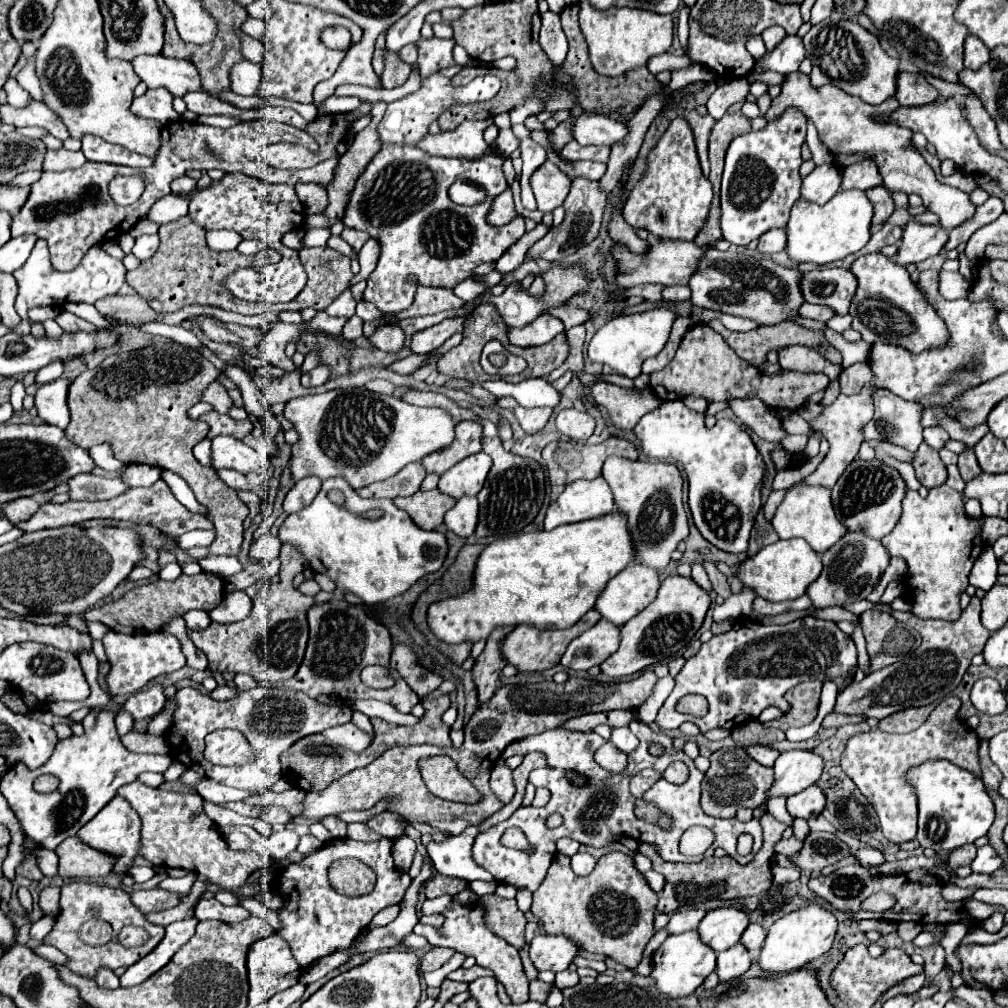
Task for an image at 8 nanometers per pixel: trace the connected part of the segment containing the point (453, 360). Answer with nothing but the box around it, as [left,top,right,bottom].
[436,304,508,384]

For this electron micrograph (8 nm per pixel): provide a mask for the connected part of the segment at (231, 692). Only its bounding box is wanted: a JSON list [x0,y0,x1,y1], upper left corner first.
[210,684,236,700]

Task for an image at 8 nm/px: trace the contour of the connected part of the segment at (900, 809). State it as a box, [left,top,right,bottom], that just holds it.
[842,696,982,844]

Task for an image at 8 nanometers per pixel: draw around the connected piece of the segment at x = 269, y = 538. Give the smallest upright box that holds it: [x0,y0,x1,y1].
[250,534,280,560]

